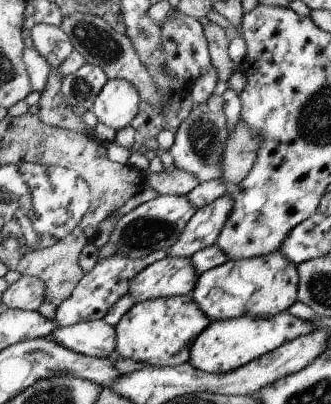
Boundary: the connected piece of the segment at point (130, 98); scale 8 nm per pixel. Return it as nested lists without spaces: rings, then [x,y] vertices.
[[[110,78],[94,98],[90,110],[98,122],[116,131],[132,121],[139,100],[136,88],[128,80]]]

